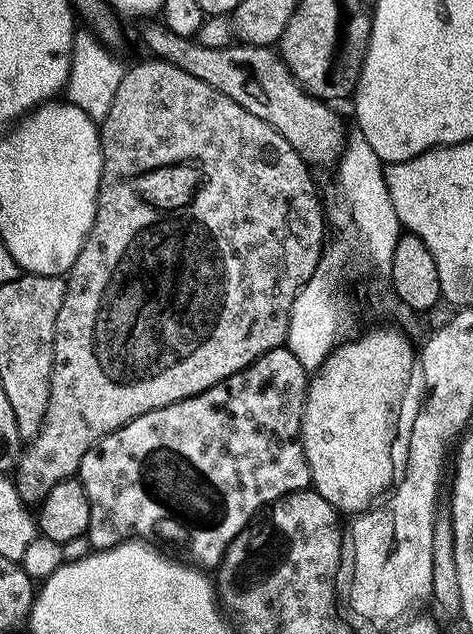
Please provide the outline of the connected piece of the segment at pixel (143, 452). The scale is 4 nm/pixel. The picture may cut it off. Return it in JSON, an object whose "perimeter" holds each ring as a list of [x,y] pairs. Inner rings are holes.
{"perimeter":[[[287,347],[267,351],[255,363],[251,363],[243,371],[215,383],[215,387],[207,387],[194,397],[184,397],[167,407],[159,407],[155,411],[147,411],[147,415],[139,415],[131,419],[123,427],[119,427],[111,435],[99,439],[95,447],[91,447],[81,461],[79,479],[87,491],[87,499],[91,503],[91,515],[93,520],[89,523],[87,541],[90,541],[94,550],[110,549],[120,541],[130,539],[156,539],[158,542],[170,541],[178,545],[185,553],[194,557],[192,560],[198,566],[213,571],[220,566],[221,558],[225,556],[227,547],[266,507],[287,496],[289,493],[297,493],[300,489],[310,488],[309,463],[304,453],[304,445],[301,442],[301,418],[304,415],[305,397],[308,395],[310,374],[305,374],[306,362],[295,356]]]}

